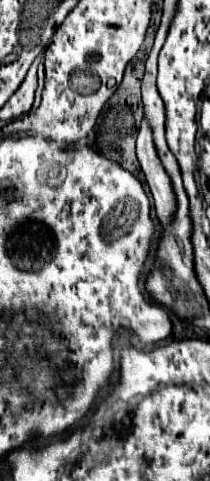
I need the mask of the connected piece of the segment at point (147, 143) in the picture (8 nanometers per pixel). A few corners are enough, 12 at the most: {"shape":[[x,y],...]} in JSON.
{"shape":[[146,120],[136,152],[164,228],[172,224],[174,192],[154,152]]}

